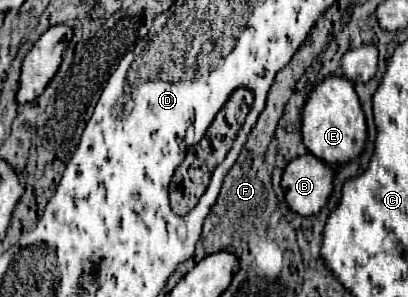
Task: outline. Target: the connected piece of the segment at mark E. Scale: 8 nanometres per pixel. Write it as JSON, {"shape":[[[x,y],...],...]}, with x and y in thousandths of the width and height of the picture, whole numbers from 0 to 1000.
{"shape":[[[809,256],[779,276],[740,357],[740,478],[760,519],[799,552],[853,545],[873,532],[897,471],[897,404],[868,290],[843,256]]]}

